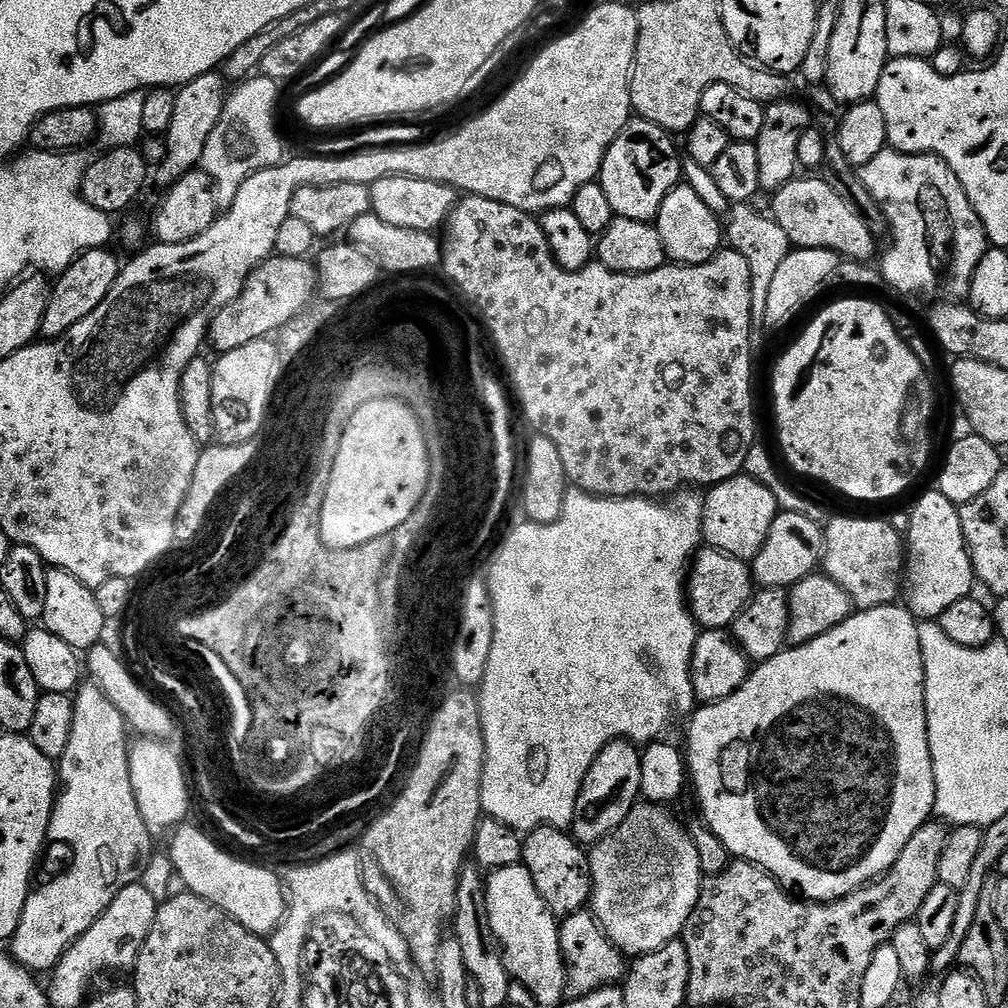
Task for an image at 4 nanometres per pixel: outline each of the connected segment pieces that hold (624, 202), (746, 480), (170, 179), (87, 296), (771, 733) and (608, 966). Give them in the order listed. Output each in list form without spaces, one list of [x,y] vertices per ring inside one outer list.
[[[639,118],[629,120],[618,138],[614,138],[604,155],[598,182],[602,190],[606,190],[606,198],[616,216],[655,221],[666,194],[682,180],[682,156],[676,153],[672,140],[673,137],[654,126],[654,122]]]
[[[745,474],[718,482],[707,489],[702,496],[704,509],[700,519],[700,535],[707,547],[725,552],[736,560],[750,562],[762,550],[770,526],[778,515],[775,496],[762,482]]]
[[[213,70],[202,74],[198,78],[191,80],[189,84],[183,85],[176,92],[176,101],[174,102],[174,118],[170,121],[170,130],[166,133],[168,140],[168,157],[160,164],[160,169],[155,169],[154,176],[164,183],[164,186],[175,184],[178,178],[182,178],[186,173],[193,171],[199,165],[202,158],[202,150],[206,150],[206,142],[210,142],[210,134],[220,125],[221,120],[226,116],[226,101],[230,95],[229,89],[224,89],[226,80],[219,71]]]
[[[106,247],[91,248],[88,252],[81,252],[78,259],[65,272],[61,272],[55,277],[56,284],[54,280],[46,302],[46,314],[42,314],[40,336],[45,341],[57,340],[70,330],[74,330],[74,326],[78,326],[78,322],[82,322],[82,318],[94,314],[94,310],[98,310],[102,298],[106,298],[106,294],[110,294],[114,282],[120,276],[122,267],[122,260],[119,260],[112,251],[111,247]]]
[[[887,604],[881,608],[860,610],[849,616],[846,622],[834,626],[834,630],[814,638],[814,642],[785,647],[783,652],[764,664],[756,664],[748,673],[748,681],[734,695],[717,704],[697,707],[690,719],[686,767],[691,787],[696,787],[696,796],[700,799],[699,811],[704,823],[726,846],[729,854],[766,869],[785,892],[799,894],[805,901],[831,904],[833,900],[840,900],[857,888],[879,880],[891,870],[894,862],[898,862],[898,854],[902,854],[906,842],[910,842],[910,838],[914,838],[917,830],[929,823],[933,815],[936,783],[926,722],[924,663],[918,642],[918,621],[907,607]]]
[[[581,910],[573,916],[565,916],[559,921],[559,926],[562,968],[568,974],[568,1000],[577,1000],[594,990],[616,986],[623,981],[626,975],[626,957],[614,946],[614,942],[610,942],[603,926],[591,911]]]

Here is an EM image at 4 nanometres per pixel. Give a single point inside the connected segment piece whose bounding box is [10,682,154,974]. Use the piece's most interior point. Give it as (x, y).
(98, 843)

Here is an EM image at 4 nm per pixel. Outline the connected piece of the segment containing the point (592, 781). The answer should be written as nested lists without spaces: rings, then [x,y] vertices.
[[[611,740],[602,754],[590,766],[578,794],[578,802],[572,819],[571,835],[581,845],[591,846],[606,838],[630,814],[630,810],[641,799],[642,762],[641,749],[631,740]]]

